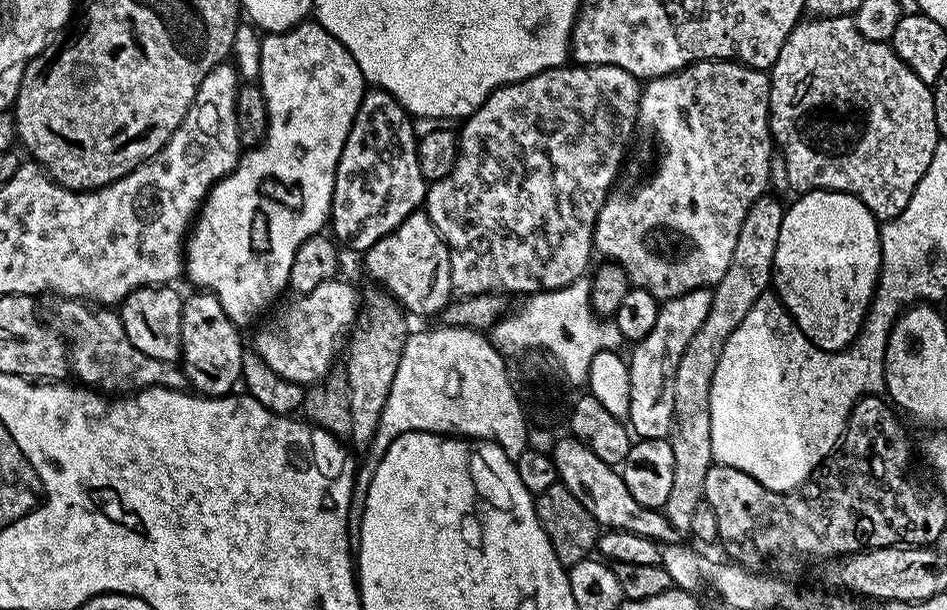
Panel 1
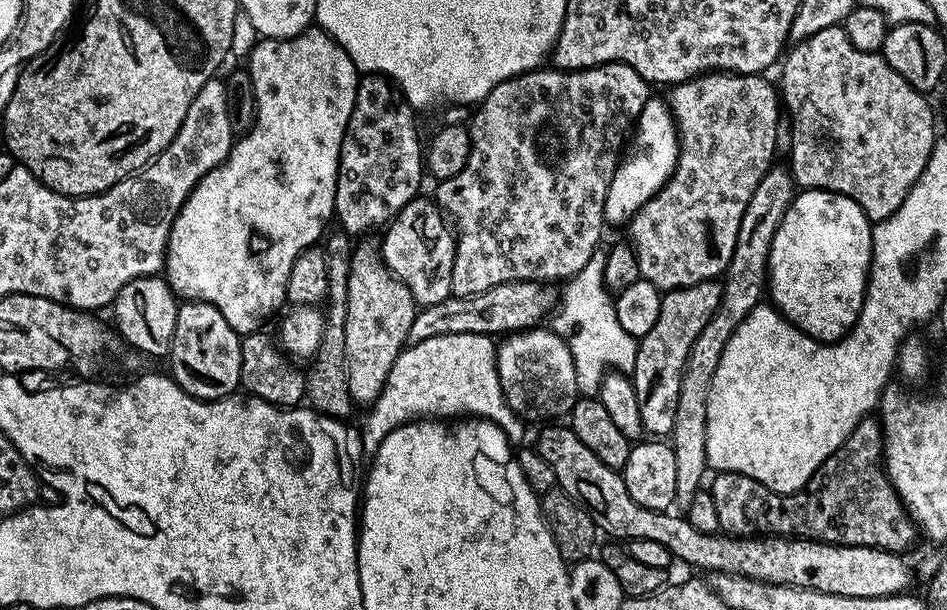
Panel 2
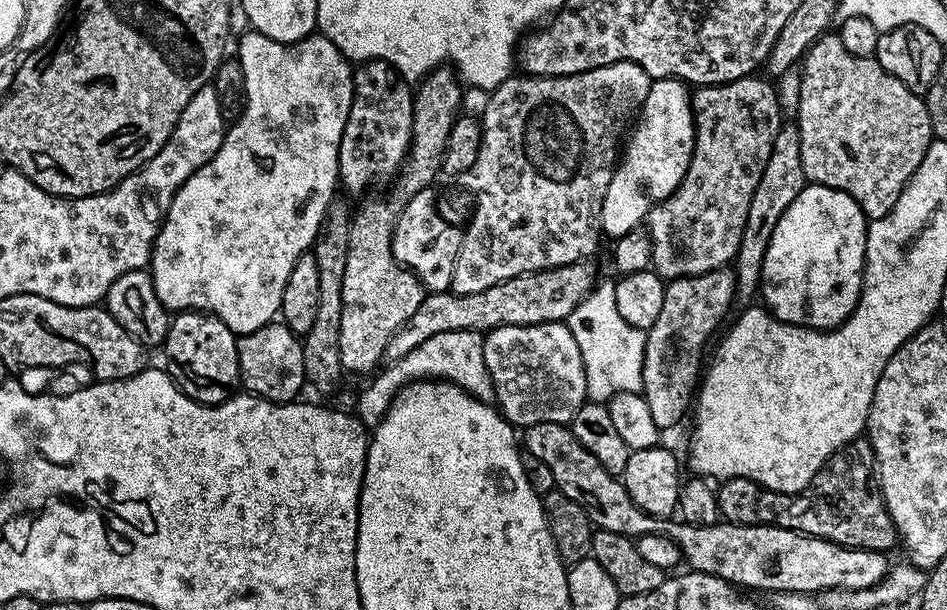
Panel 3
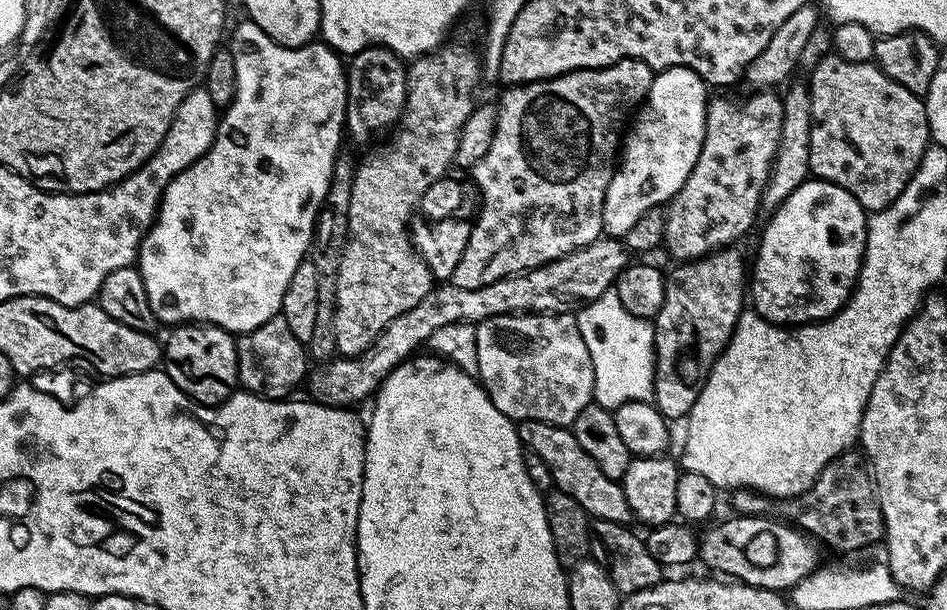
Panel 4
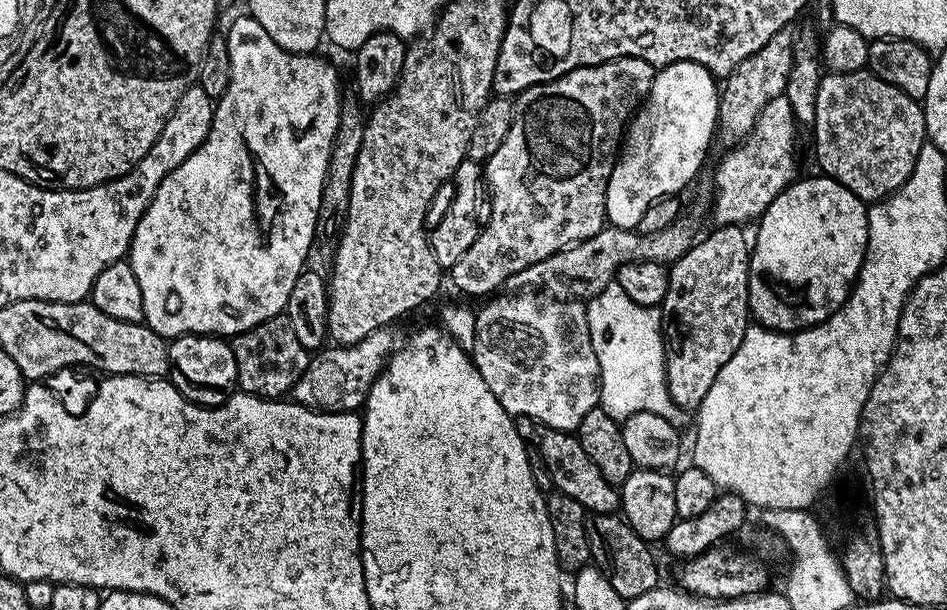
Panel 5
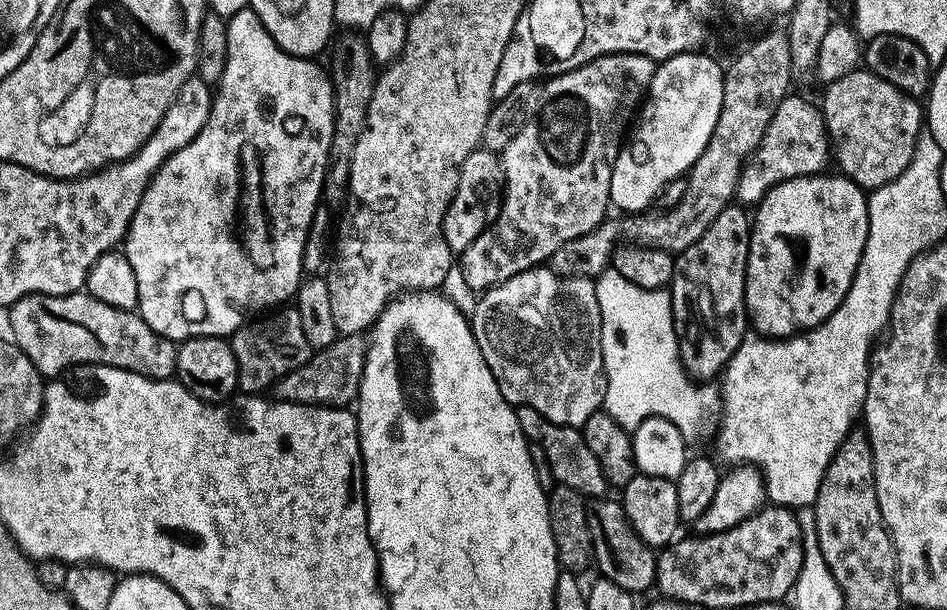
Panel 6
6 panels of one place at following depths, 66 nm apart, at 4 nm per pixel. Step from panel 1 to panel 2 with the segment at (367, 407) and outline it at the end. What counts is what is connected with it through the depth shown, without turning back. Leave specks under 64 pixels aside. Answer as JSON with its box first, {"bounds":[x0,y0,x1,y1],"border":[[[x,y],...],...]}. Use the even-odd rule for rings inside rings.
{"bounds":[346,243,418,406],"border":[[[374,243],[355,245],[348,279],[346,306],[346,362],[348,385],[357,405],[371,406],[383,392],[391,367],[406,347],[418,305],[410,290],[384,264]]]}

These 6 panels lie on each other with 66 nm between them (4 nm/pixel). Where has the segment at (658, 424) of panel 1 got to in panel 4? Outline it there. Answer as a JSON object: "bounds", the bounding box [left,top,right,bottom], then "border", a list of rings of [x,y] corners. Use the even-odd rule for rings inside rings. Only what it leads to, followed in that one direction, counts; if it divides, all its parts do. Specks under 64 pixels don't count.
{"bounds":[652,246,746,422],"border":[[[729,246],[726,248],[719,248],[716,252],[711,252],[709,256],[703,256],[700,260],[690,260],[687,262],[680,262],[675,265],[676,269],[671,273],[667,273],[664,281],[664,301],[662,302],[662,310],[658,310],[658,314],[654,317],[654,327],[656,330],[656,377],[654,378],[654,390],[652,395],[656,409],[663,414],[664,419],[669,422],[675,420],[683,421],[691,412],[694,402],[698,398],[698,394],[702,390],[702,386],[708,380],[710,370],[714,366],[714,362],[724,352],[724,348],[730,342],[730,338],[736,329],[736,323],[740,317],[740,313],[746,308],[746,260],[740,257],[739,247]]]}

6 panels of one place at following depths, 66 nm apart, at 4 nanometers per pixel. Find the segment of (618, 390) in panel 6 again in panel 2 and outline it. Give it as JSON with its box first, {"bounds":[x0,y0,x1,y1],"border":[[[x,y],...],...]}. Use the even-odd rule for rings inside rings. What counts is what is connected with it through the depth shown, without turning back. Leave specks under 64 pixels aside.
{"bounds":[550,246,637,394],"border":[[[598,246],[590,256],[589,262],[586,262],[586,266],[567,281],[567,294],[564,295],[563,293],[561,295],[561,307],[553,315],[553,318],[555,318],[552,324],[550,323],[551,329],[566,340],[572,356],[577,357],[576,387],[584,394],[599,393],[600,382],[609,370],[615,370],[620,374],[628,374],[631,373],[632,367],[636,364],[637,337],[626,334],[626,330],[622,330],[622,326],[618,323],[613,293],[604,284],[603,276],[608,251],[607,247]],[[572,295],[574,295],[576,316],[580,319],[580,324],[585,332],[586,352],[583,355],[580,353],[579,338],[572,336],[570,329],[564,328],[564,319],[567,318],[568,312],[563,306],[566,308],[571,306]]]}

